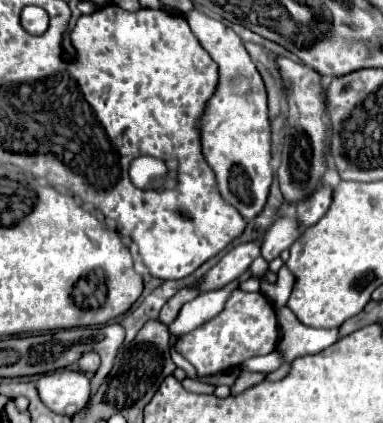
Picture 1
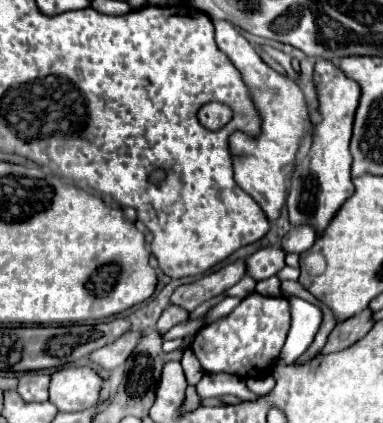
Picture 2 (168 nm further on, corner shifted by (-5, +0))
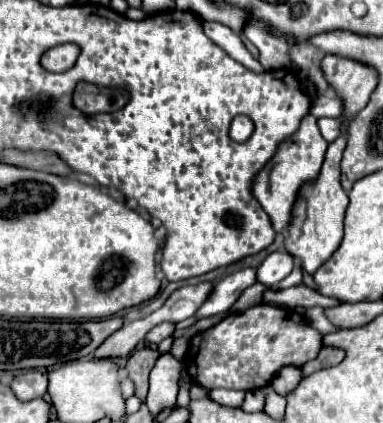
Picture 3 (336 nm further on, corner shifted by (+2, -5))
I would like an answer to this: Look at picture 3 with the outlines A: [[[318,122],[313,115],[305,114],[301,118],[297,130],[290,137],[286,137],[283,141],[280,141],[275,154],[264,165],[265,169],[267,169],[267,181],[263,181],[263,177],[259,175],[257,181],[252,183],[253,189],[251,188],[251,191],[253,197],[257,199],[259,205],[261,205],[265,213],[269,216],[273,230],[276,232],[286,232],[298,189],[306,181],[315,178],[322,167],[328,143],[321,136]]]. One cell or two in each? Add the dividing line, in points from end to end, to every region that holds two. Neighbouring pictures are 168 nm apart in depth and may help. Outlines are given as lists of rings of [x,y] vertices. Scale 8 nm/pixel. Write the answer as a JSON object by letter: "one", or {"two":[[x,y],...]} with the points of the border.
{"A":"one"}

